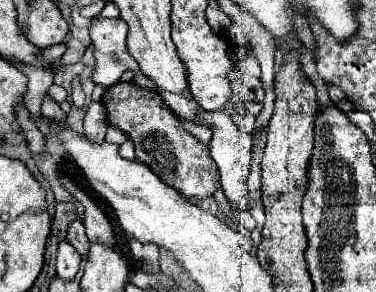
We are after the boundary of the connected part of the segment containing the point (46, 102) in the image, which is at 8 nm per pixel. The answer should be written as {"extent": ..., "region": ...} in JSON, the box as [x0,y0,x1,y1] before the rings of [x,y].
{"extent":[41,97,67,125],"region":[[[47,97],[47,99],[43,99],[41,113],[43,113],[43,117],[47,117],[49,121],[53,121],[53,123],[59,123],[59,125],[63,125],[63,123],[65,123],[65,117],[67,117],[67,115],[61,111],[59,103],[51,101],[49,97]]]}

